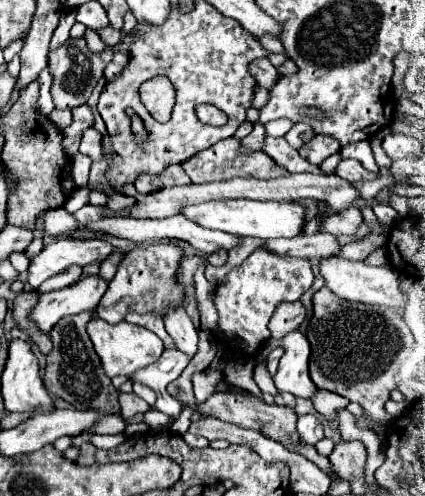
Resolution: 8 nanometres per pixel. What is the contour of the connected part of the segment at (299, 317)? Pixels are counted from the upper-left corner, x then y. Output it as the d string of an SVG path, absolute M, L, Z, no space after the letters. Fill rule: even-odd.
M300 301L294 303L280 303L270 319L270 333L272 337L286 335L288 331L294 331L300 327L300 323L306 319L306 307Z

